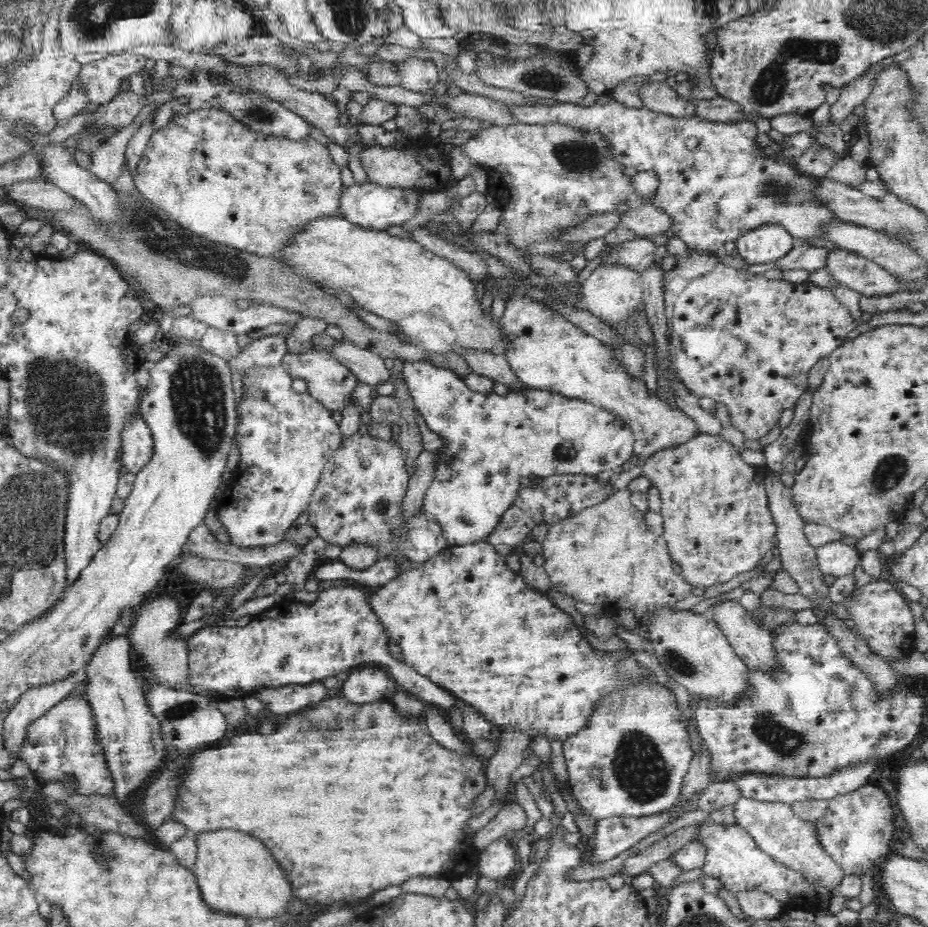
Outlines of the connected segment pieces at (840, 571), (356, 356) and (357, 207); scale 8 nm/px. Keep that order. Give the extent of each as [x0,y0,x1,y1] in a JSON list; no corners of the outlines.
[[815,541,860,578],[326,339,392,389],[340,180,424,231]]

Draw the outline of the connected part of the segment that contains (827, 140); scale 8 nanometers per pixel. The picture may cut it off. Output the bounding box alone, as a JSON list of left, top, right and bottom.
[810,102,849,156]

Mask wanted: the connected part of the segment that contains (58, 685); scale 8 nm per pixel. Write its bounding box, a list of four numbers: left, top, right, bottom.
[3,671,84,758]

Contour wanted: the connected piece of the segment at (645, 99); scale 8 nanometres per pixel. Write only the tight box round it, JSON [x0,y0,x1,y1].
[640,82,696,118]

